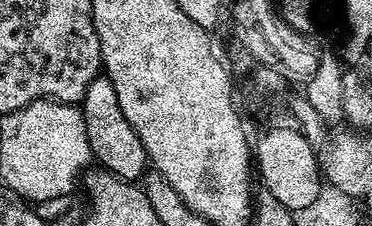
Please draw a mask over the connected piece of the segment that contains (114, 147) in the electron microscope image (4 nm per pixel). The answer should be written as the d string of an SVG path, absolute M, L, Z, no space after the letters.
M97 77L85 89L82 110L93 160L119 179L139 180L149 170L148 154L138 133L134 133L130 121L126 121L126 113L122 113L122 105L118 105L118 93L114 93L114 85L107 77Z

